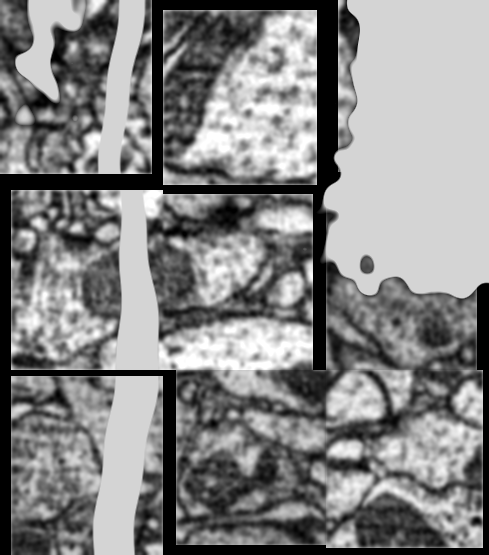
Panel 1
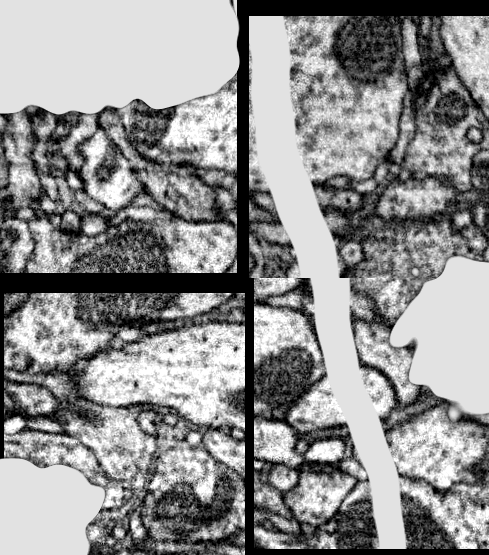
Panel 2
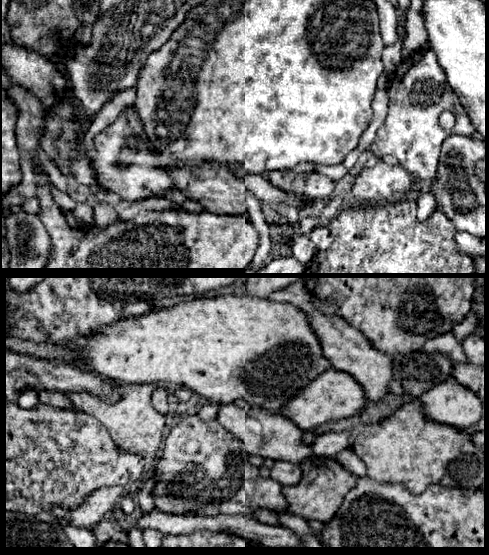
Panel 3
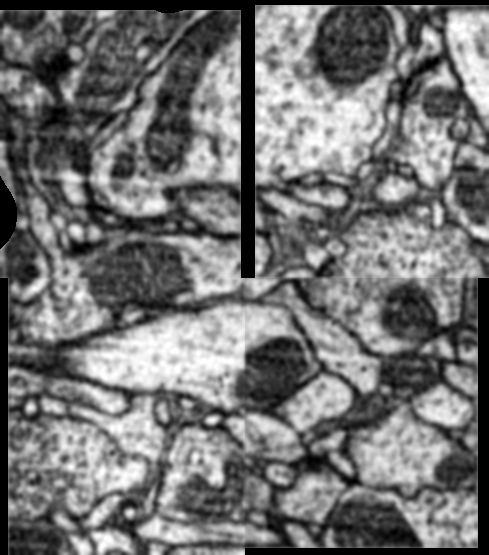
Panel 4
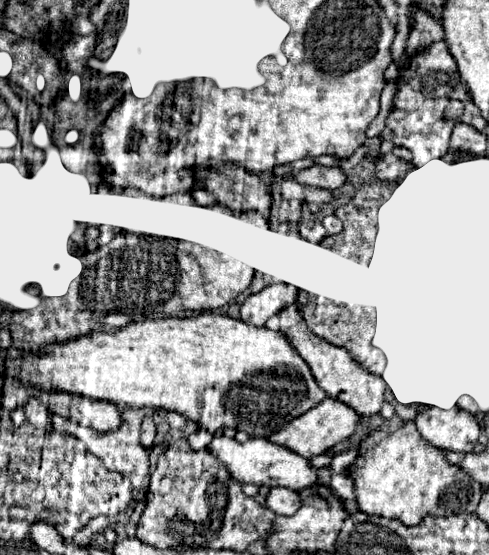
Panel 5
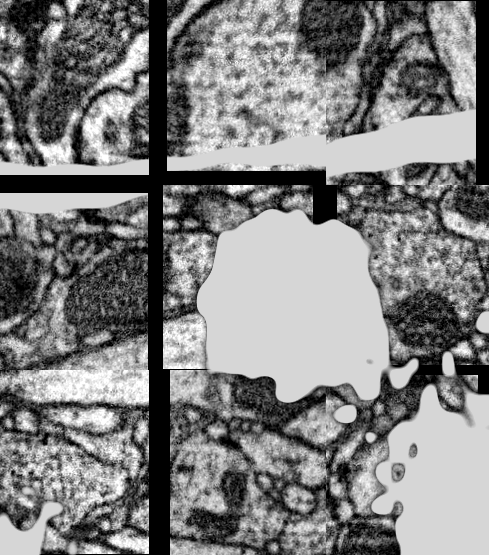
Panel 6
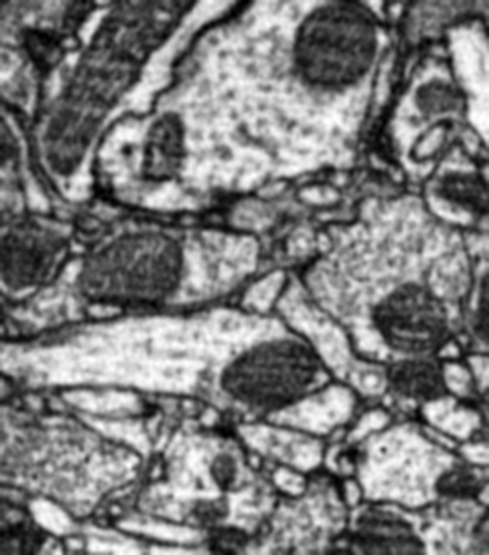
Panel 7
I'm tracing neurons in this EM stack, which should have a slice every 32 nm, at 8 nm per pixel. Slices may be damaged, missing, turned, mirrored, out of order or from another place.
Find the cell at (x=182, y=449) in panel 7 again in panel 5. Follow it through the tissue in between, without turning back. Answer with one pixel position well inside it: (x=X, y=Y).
(x=191, y=503)

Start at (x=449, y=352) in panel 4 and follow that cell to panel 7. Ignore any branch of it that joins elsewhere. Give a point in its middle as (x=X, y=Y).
(x=452, y=351)

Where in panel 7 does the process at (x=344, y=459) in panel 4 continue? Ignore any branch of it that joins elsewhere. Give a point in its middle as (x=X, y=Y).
(x=348, y=464)

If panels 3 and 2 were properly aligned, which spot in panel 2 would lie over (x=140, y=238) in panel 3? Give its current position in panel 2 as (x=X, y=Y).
(x=121, y=245)

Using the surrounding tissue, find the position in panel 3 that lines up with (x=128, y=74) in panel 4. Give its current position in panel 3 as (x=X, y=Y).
(x=134, y=55)

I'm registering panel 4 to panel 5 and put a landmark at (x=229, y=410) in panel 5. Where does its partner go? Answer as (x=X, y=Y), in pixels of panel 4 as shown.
(x=244, y=392)

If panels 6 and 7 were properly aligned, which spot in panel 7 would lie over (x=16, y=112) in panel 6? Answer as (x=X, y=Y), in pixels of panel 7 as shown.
(x=33, y=141)

